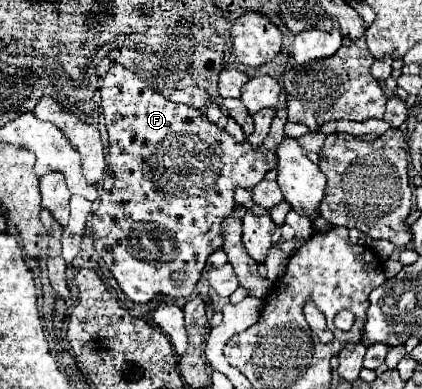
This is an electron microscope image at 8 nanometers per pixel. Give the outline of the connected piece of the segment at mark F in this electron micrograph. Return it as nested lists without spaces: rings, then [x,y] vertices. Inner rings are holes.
[[[130,59],[130,63],[114,63],[114,67],[110,67],[110,71],[106,71],[106,83],[102,83],[102,109],[104,109],[104,123],[106,123],[106,129],[108,129],[108,139],[106,139],[106,175],[102,175],[102,179],[98,181],[98,195],[100,195],[100,201],[98,201],[98,207],[92,211],[92,219],[90,219],[90,235],[94,239],[94,249],[100,253],[100,257],[104,259],[106,267],[110,269],[110,273],[136,273],[138,275],[132,275],[132,277],[116,277],[114,279],[118,281],[122,293],[134,301],[134,303],[150,303],[150,301],[160,301],[160,299],[180,299],[180,297],[190,297],[198,279],[200,279],[200,273],[206,265],[206,259],[216,253],[218,249],[222,249],[222,221],[228,219],[236,207],[236,201],[234,201],[234,191],[238,187],[242,189],[250,189],[254,187],[256,183],[260,183],[264,179],[264,175],[276,167],[276,155],[270,153],[268,149],[264,147],[258,147],[254,149],[248,141],[244,143],[236,143],[226,131],[218,129],[214,123],[208,121],[206,117],[206,107],[210,103],[210,95],[200,95],[200,91],[196,91],[196,87],[192,87],[192,83],[186,83],[184,81],[160,81],[160,73],[138,73],[134,75],[132,71],[134,67],[134,59]],[[148,265],[154,267],[154,273],[158,273],[158,277],[146,277],[148,275]]]

